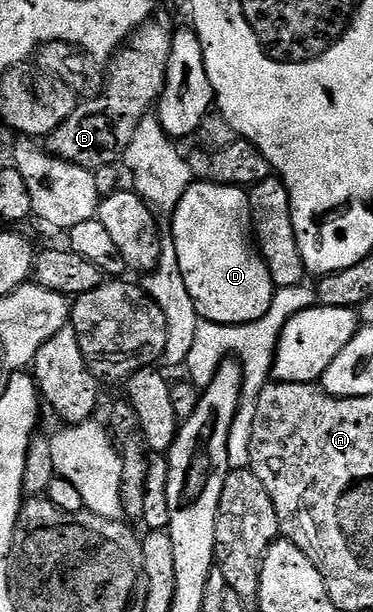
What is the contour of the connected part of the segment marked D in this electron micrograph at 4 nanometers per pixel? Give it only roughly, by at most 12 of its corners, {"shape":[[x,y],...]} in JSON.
{"shape":[[193,182],[169,218],[209,323],[261,319],[276,286],[247,192]]}

